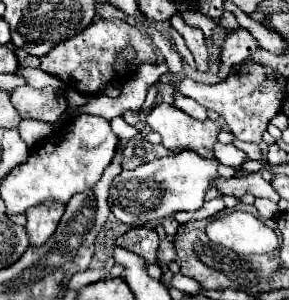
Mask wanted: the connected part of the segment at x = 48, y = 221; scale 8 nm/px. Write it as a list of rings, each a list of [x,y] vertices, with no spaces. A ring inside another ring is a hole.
[[[34,205],[26,209],[26,231],[30,235],[30,245],[44,245],[56,231],[58,221],[64,213],[64,205]]]

